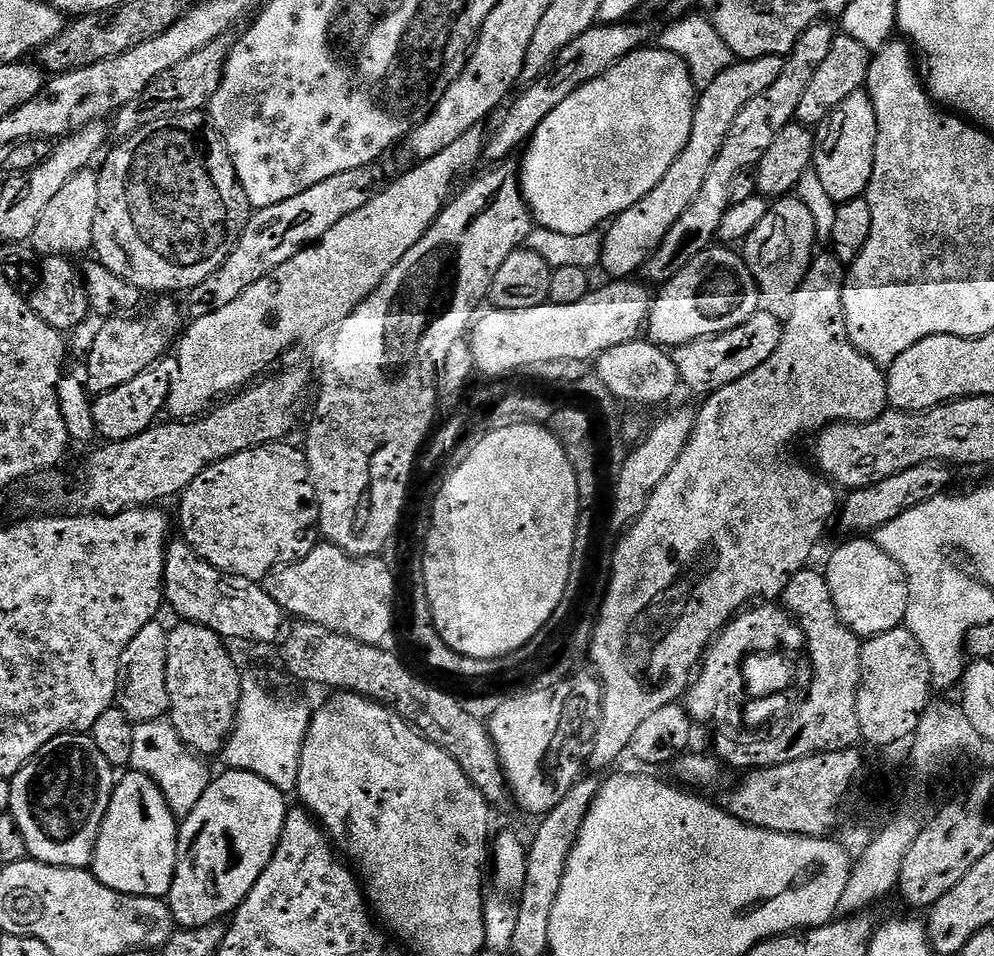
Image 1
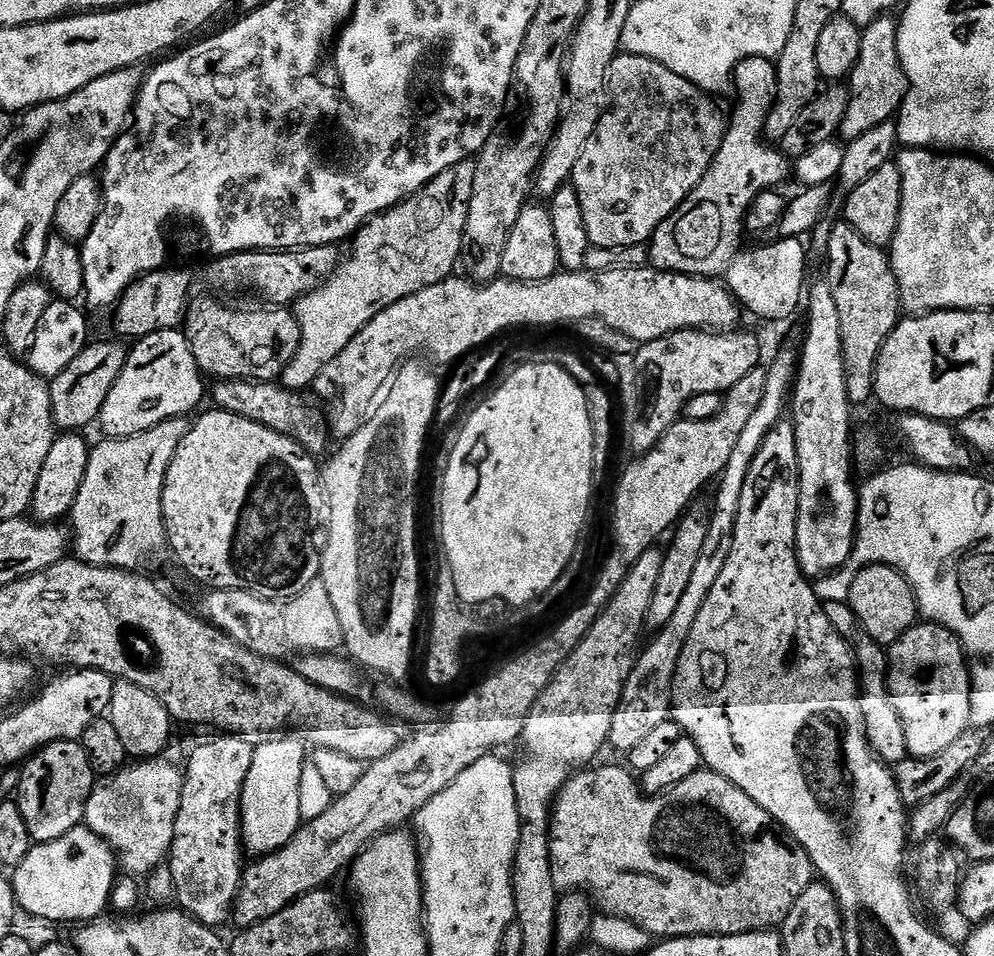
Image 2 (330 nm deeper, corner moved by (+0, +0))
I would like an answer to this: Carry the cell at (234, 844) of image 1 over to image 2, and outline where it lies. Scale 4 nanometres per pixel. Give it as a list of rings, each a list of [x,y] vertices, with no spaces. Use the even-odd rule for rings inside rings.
[[[296,736],[268,738],[254,747],[254,762],[246,776],[243,802],[240,804],[240,830],[245,849],[256,858],[271,856],[284,848],[302,827],[302,770],[306,763],[304,744]]]

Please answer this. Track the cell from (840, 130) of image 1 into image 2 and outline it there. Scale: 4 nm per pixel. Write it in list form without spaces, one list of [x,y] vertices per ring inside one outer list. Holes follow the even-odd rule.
[[[888,14],[880,16],[861,31],[862,50],[850,77],[848,109],[844,111],[838,133],[841,141],[862,138],[866,130],[889,123],[899,113],[900,103],[908,93],[908,79],[898,54],[898,24],[892,18]]]

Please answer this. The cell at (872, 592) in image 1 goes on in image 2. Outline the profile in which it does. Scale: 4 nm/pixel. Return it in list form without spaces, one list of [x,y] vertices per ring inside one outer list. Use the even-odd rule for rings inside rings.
[[[872,564],[869,568],[859,569],[846,602],[854,610],[864,632],[870,634],[870,638],[874,638],[874,642],[881,646],[896,644],[902,634],[909,632],[918,620],[916,595],[912,593],[907,578],[889,564]]]

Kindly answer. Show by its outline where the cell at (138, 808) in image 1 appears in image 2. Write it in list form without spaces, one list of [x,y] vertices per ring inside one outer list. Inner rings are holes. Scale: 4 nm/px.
[[[81,826],[54,842],[33,846],[30,854],[26,854],[26,858],[11,873],[10,879],[21,913],[29,912],[30,915],[37,916],[40,920],[49,920],[52,924],[79,925],[81,922],[95,922],[107,913],[104,911],[109,911],[112,890],[118,883],[116,872],[118,873],[116,853],[87,826]]]

